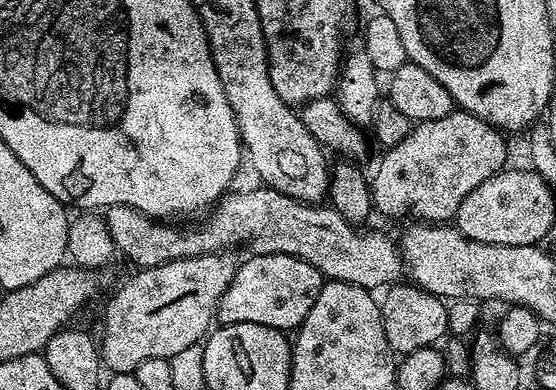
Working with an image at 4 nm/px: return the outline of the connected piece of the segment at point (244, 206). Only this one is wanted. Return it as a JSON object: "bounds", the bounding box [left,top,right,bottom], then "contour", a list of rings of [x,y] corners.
{"bounds":[103,188,406,292],"contour":[[[260,188],[261,190],[237,190],[221,195],[219,201],[200,219],[201,226],[189,226],[186,230],[176,230],[164,221],[148,218],[143,212],[131,208],[127,204],[115,204],[104,207],[103,217],[110,232],[111,240],[118,255],[127,261],[134,262],[134,267],[144,268],[167,264],[180,258],[194,258],[204,254],[220,254],[223,250],[233,250],[244,242],[249,242],[253,254],[286,254],[299,260],[307,260],[311,268],[321,273],[322,279],[330,282],[346,282],[355,284],[370,292],[380,291],[402,281],[406,273],[405,260],[396,241],[393,242],[385,234],[368,228],[358,228],[348,223],[338,210],[329,204],[312,204],[300,202],[294,198],[280,194],[278,190]]]}

